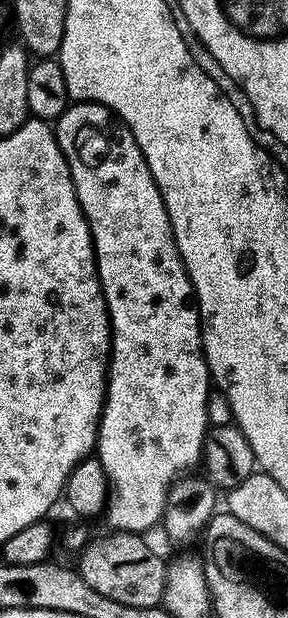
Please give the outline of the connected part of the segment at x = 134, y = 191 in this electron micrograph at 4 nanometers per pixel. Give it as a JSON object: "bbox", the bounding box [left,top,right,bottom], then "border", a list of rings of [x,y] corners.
{"bbox":[55,102,211,534],"border":[[[73,102],[66,107],[65,111],[55,121],[57,141],[67,158],[67,166],[71,170],[71,178],[75,186],[75,194],[81,203],[83,214],[89,223],[89,229],[93,235],[93,255],[97,257],[97,277],[101,283],[101,289],[105,295],[105,305],[109,311],[109,331],[111,333],[111,351],[109,353],[109,375],[105,381],[105,404],[101,408],[101,421],[97,427],[97,447],[95,458],[105,471],[105,483],[107,485],[107,507],[103,516],[109,519],[109,528],[118,532],[135,532],[138,534],[148,533],[148,528],[153,528],[162,523],[165,515],[165,499],[169,493],[173,481],[182,474],[202,463],[201,451],[205,445],[205,434],[211,425],[208,416],[208,398],[211,391],[211,377],[209,367],[205,361],[205,355],[201,349],[201,313],[197,310],[197,301],[193,295],[193,284],[189,280],[189,271],[185,269],[185,263],[177,249],[177,243],[173,237],[173,227],[169,221],[169,212],[161,197],[159,186],[135,142],[135,138],[129,133],[129,129],[113,115],[109,109],[101,104],[88,102]]]}

